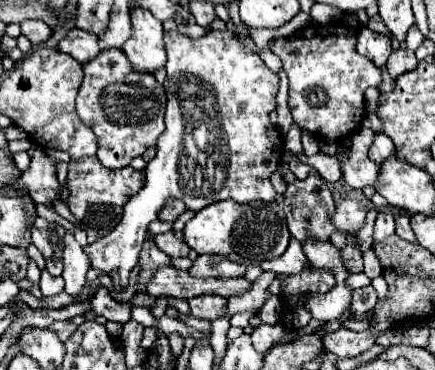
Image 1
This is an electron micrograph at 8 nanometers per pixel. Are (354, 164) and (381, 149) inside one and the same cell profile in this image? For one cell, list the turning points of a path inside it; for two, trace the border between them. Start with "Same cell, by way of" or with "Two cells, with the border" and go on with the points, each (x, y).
Two cells, with the border (376, 134), (375, 138), (373, 139), (373, 144), (369, 149), (368, 156), (369, 159), (373, 161), (373, 163), (376, 163), (378, 166), (380, 166)

